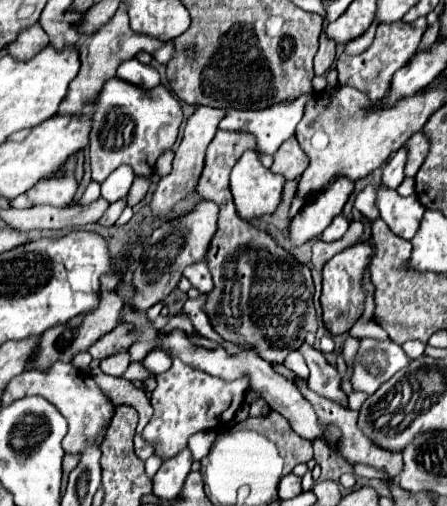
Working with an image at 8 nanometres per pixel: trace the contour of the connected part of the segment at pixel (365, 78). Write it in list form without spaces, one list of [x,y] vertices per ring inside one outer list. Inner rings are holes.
[[[426,17],[416,19],[410,25],[398,21],[398,23],[392,23],[390,27],[386,27],[386,25],[378,27],[374,43],[364,53],[360,53],[358,57],[338,57],[338,61],[336,61],[338,83],[364,91],[372,101],[384,99],[390,91],[390,83],[392,83],[394,73],[400,67],[404,67],[414,57],[414,53],[418,51],[418,45],[420,45],[420,39],[422,39],[426,27],[428,27]]]

